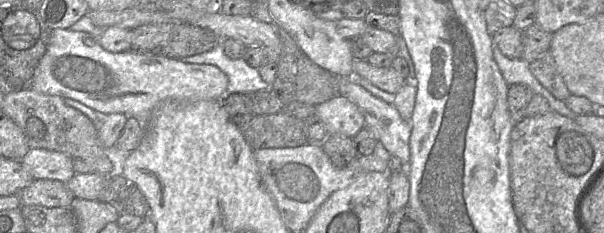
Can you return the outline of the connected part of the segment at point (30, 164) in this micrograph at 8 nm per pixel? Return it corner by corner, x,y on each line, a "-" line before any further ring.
30,149
21,162
34,179
52,179
67,183
75,175
72,157
58,151

